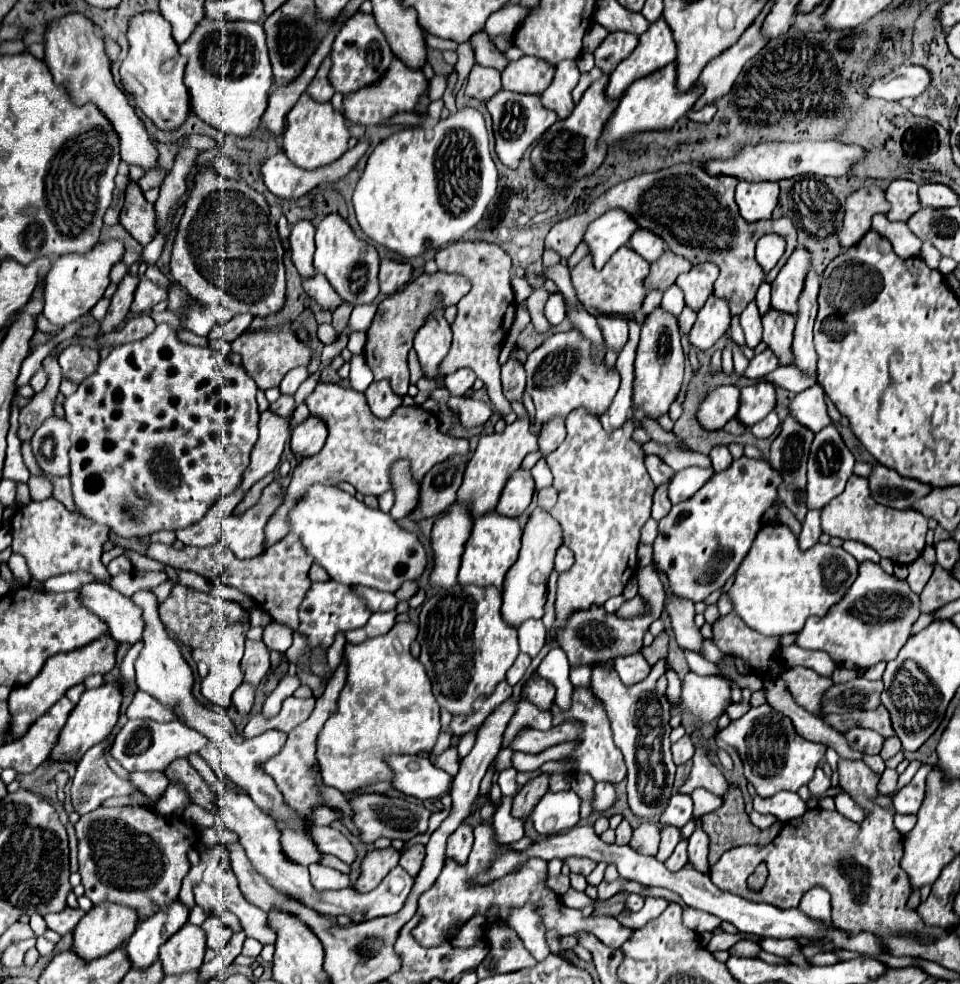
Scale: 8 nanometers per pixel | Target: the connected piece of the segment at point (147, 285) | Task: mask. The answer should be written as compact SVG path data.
M146 276L140 278L140 284L134 292L134 302L130 306L130 312L132 314L144 314L144 312L150 312L154 304L162 302L168 298L168 288L162 288L162 286L156 286L154 282L150 282Z

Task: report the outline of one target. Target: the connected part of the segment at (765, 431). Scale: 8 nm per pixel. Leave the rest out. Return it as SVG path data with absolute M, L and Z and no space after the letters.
M770 412L764 420L760 420L758 424L754 424L754 426L750 428L750 432L752 432L756 438L768 438L768 436L774 434L776 426L778 426L778 416L776 416L776 412Z

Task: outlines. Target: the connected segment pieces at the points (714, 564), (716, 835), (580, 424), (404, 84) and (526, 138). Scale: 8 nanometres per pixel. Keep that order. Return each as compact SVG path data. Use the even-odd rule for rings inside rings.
M740 458L734 460L732 466L724 472L712 476L712 482L698 490L688 502L680 502L672 506L670 514L658 522L658 536L654 540L654 566L666 574L668 578L668 594L678 600L692 600L704 602L712 592L720 590L726 580L738 570L744 556L748 554L758 528L762 514L772 506L776 500L776 488L780 484L778 474L768 466L766 460L752 460Z
M730 784L728 792L722 796L722 806L710 814L704 814L700 820L702 820L702 830L708 834L710 838L710 854L708 854L708 862L710 866L718 862L718 858L730 850L730 848L736 848L736 846L742 846L742 844L758 844L758 846L766 846L768 842L772 842L772 838L776 838L776 834L782 830L782 822L774 822L768 830L760 830L756 826L752 826L748 822L748 814L744 812L744 802L740 800L742 798L742 792ZM726 798L732 798L732 800L726 800Z
M578 408L566 418L566 432L566 440L546 456L546 464L554 474L554 488L558 492L558 502L550 514L560 522L564 544L574 552L576 562L568 572L558 576L552 642L566 626L570 614L602 606L608 598L622 594L626 582L636 574L640 528L650 518L656 490L644 466L646 454L632 440L632 420L614 432L606 432L594 414Z
M394 58L388 74L378 84L352 92L348 98L344 98L344 118L350 120L352 124L362 124L362 126L382 124L396 112L412 112L426 88L428 82L420 70L408 70L408 66L404 66L398 58Z
M502 90L500 94L496 94L496 98L488 100L488 112L492 114L492 128L494 128L494 138L496 138L496 156L510 170L514 170L520 164L526 148L534 140L538 140L556 122L556 114L552 114L550 110L544 110L544 106L540 106L540 96L510 94L508 90Z

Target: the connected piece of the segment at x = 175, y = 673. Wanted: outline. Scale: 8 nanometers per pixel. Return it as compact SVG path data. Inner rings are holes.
M142 590L142 592L136 592L132 600L144 610L144 620L148 620L148 630L144 630L144 648L140 650L140 656L134 662L138 688L150 694L152 698L156 698L160 704L168 706L182 724L204 734L210 740L212 754L200 754L200 756L208 760L208 764L214 768L214 772L220 778L228 778L238 788L246 790L248 796L254 800L254 804L266 814L270 814L272 818L282 818L288 824L296 824L298 822L296 814L292 814L288 806L284 806L284 800L280 798L280 790L276 790L276 784L272 782L272 778L268 778L268 774L264 774L264 768L262 768L262 764L268 758L280 752L280 746L284 746L286 734L278 730L270 730L260 736L246 738L236 732L234 724L224 712L214 712L214 710L208 710L204 704L200 704L192 694L194 676L188 662L182 656L180 645L176 640L168 638L164 624L158 618L156 596L150 590Z

